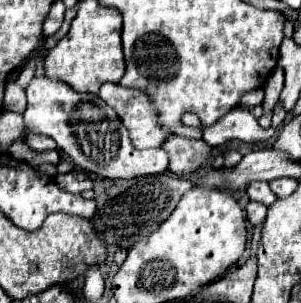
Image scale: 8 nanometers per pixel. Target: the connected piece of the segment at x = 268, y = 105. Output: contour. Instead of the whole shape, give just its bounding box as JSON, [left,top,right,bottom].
[259,66,283,126]

